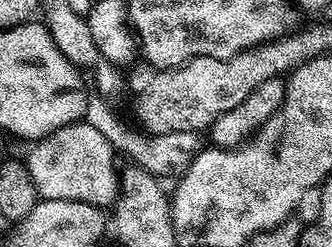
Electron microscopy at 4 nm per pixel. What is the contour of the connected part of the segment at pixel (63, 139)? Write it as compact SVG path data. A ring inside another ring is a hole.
M85 120L72 122L69 126L62 126L50 132L45 138L33 141L31 146L32 151L29 152L28 158L26 157L26 165L30 180L34 182L36 193L41 199L74 200L101 208L111 207L115 203L118 193L118 166L112 163L114 149L93 125Z

